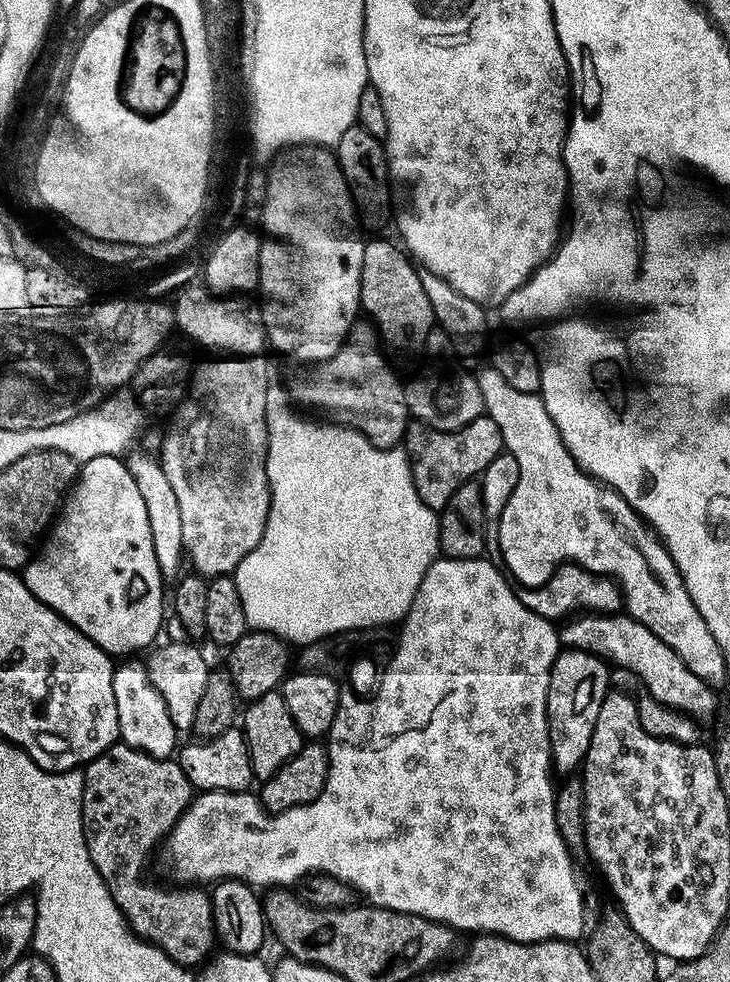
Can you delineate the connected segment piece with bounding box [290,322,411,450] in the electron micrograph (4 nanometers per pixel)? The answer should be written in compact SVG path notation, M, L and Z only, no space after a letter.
M361 323L353 329L348 343L334 359L315 365L313 370L305 371L308 372L305 376L293 382L290 395L297 405L304 404L332 416L342 416L341 421L347 427L359 429L375 448L399 448L407 439L411 414L407 410L405 385L385 357L376 330L369 323Z

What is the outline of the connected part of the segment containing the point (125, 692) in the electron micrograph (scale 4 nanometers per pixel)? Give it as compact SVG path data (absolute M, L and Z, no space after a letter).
M136 662L125 663L128 664L125 668L117 667L114 678L114 698L118 698L120 740L154 758L167 760L177 751L178 731L171 720L170 710L167 709L162 694L151 684L151 678L148 676L145 665L132 663Z

